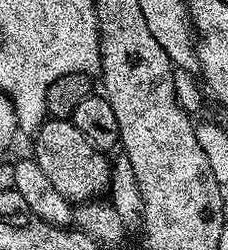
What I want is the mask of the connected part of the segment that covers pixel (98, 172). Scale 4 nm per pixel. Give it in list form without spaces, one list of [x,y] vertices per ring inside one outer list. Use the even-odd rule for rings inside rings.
[[[49,118],[32,139],[32,157],[37,159],[39,168],[47,180],[71,203],[96,199],[109,186],[109,162],[102,151],[97,150],[85,136],[75,128],[72,120],[67,118]]]

